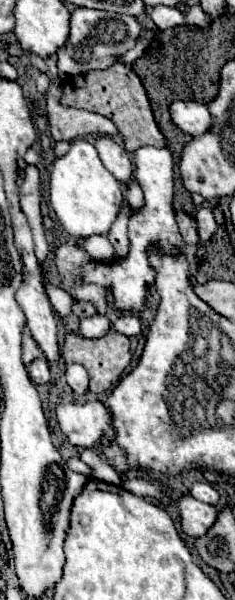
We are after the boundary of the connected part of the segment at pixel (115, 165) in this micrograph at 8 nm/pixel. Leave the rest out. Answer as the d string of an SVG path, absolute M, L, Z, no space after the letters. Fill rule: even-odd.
M98 135L94 143L100 161L104 167L122 183L128 183L132 179L132 161L124 147L120 147L110 135Z

